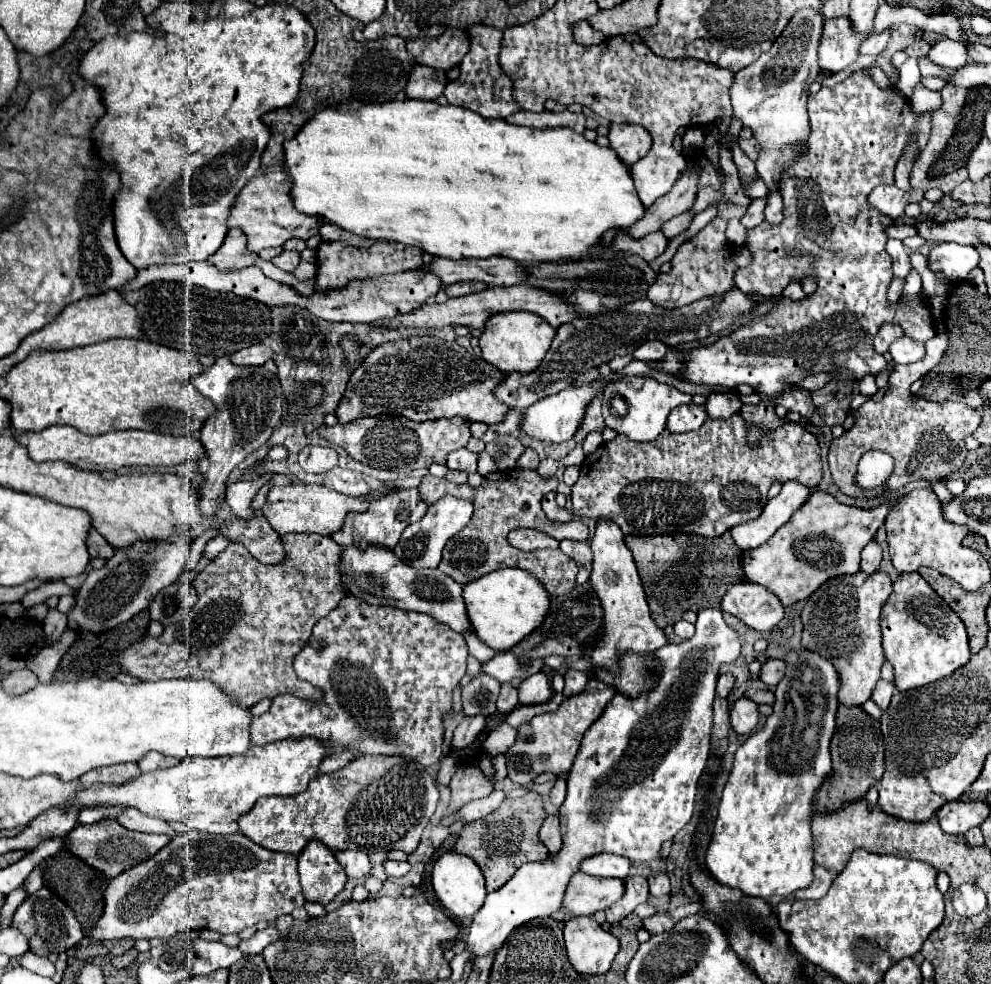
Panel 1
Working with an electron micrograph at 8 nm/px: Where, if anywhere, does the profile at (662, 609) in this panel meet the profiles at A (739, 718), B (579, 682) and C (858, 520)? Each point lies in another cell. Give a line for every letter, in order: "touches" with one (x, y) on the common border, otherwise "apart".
A: apart
B: apart
C: touches (740, 565)

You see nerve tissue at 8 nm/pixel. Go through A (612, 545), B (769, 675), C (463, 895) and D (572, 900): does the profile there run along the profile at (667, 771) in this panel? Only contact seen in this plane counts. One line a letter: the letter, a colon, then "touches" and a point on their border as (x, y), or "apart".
A: touches (660, 647)
B: apart
C: touches (480, 907)
D: touches (564, 893)

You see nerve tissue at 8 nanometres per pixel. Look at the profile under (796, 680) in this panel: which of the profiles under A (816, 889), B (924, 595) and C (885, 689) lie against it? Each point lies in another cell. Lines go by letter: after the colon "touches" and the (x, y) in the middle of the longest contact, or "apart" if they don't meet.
A: touches (809, 884)
B: apart
C: apart

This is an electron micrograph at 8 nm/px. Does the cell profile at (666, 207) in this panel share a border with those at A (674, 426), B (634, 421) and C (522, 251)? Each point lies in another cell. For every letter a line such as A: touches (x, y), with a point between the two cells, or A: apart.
A: apart
B: apart
C: touches (635, 221)

